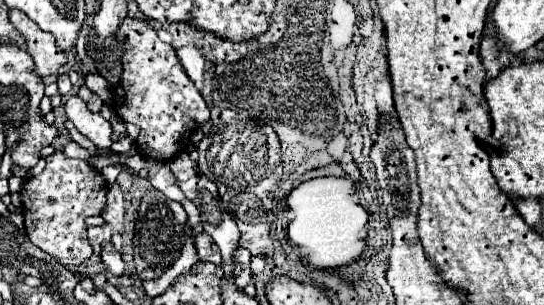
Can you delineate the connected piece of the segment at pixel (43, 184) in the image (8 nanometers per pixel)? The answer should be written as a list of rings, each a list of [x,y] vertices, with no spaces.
[[[60,149],[46,159],[46,169],[24,181],[20,197],[24,211],[24,227],[30,241],[56,257],[62,265],[80,265],[90,259],[90,245],[86,237],[86,217],[100,215],[106,207],[108,183],[88,161],[68,159]]]

